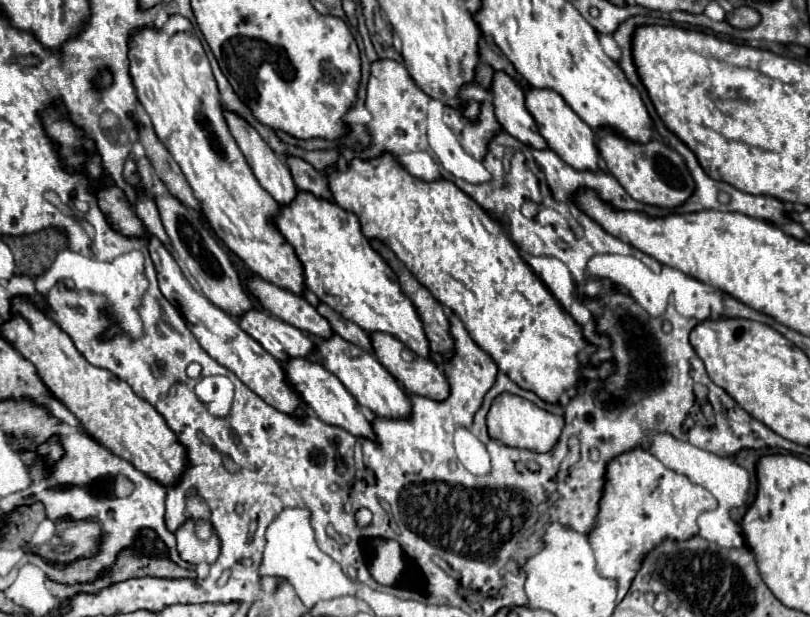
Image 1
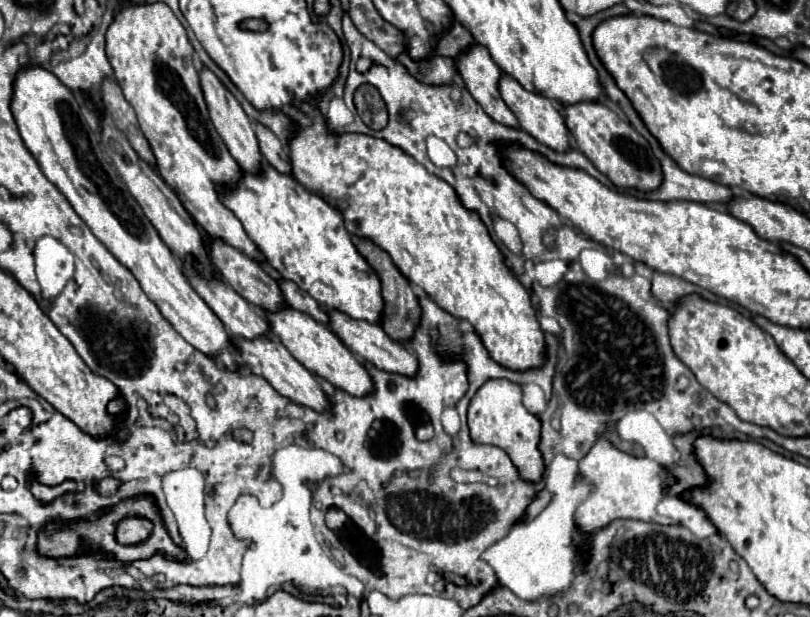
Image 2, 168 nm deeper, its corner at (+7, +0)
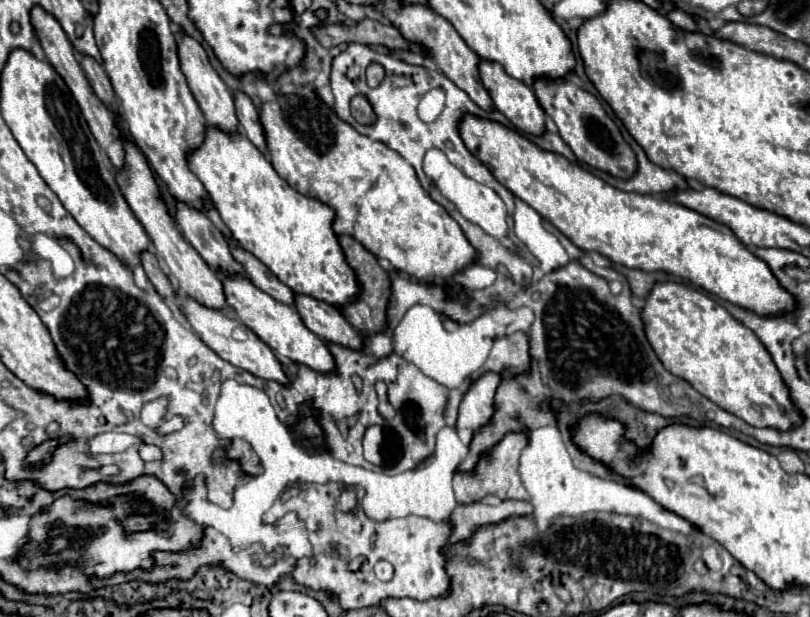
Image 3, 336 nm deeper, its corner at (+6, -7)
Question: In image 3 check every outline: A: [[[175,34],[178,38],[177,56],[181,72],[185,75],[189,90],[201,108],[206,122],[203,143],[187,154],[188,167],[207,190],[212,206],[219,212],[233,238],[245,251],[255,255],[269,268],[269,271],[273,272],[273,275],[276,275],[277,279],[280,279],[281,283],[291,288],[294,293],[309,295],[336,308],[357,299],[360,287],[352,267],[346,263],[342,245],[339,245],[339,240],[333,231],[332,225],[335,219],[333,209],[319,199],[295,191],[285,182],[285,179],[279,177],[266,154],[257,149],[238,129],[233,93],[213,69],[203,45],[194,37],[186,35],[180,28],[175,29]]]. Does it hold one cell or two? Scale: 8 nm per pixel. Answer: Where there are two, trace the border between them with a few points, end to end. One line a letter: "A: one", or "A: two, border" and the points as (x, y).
A: two, border (206, 124), (208, 123), (227, 131), (237, 129)

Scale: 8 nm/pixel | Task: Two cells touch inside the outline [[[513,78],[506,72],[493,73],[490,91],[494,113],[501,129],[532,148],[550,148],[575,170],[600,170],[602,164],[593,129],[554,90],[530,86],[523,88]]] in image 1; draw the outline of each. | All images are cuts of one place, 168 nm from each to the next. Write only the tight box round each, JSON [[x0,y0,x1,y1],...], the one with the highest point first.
[[490,72,547,149],[524,86,602,171]]

